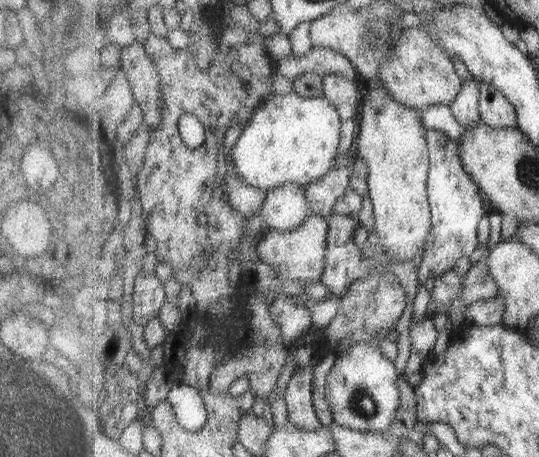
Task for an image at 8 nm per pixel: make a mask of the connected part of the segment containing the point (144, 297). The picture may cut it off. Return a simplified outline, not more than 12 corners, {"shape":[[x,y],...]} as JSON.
{"shape":[[140,268],[133,280],[139,291],[131,297],[135,324],[145,336],[167,298],[162,281]]}

